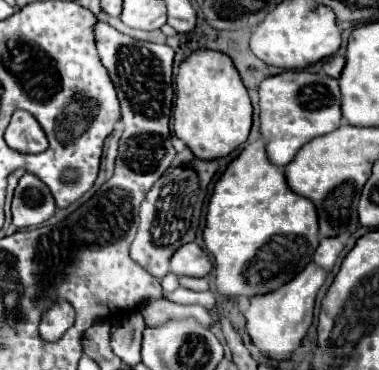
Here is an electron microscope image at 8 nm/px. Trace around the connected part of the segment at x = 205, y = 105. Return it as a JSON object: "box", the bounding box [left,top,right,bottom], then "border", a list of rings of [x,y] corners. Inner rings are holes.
{"box":[174,50,252,158],"border":[[[214,50],[190,54],[175,77],[174,134],[196,158],[224,158],[246,142],[252,128],[252,104],[232,60]]]}

